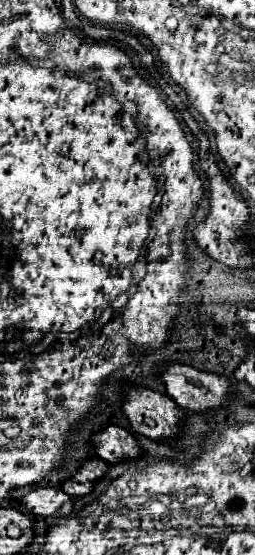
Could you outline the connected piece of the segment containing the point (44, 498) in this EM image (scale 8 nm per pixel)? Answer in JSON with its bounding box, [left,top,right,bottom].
[23,487,73,517]

